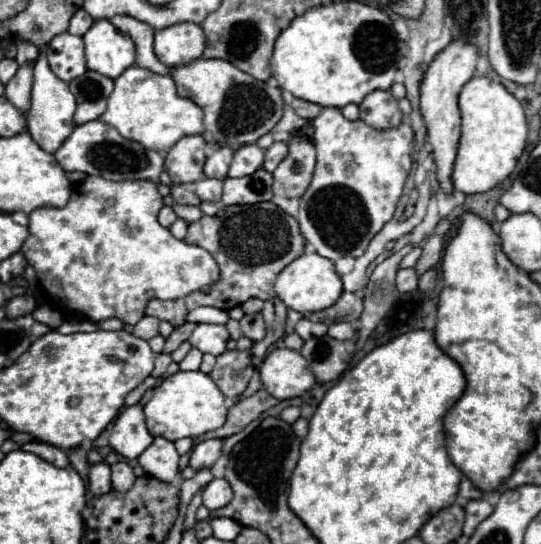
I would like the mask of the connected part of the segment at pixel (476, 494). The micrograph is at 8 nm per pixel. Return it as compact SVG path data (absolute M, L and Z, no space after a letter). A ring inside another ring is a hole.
M462 477L462 481L460 481L458 495L460 495L462 499L466 499L466 501L470 501L470 499L482 499L482 491L476 489L466 477Z

